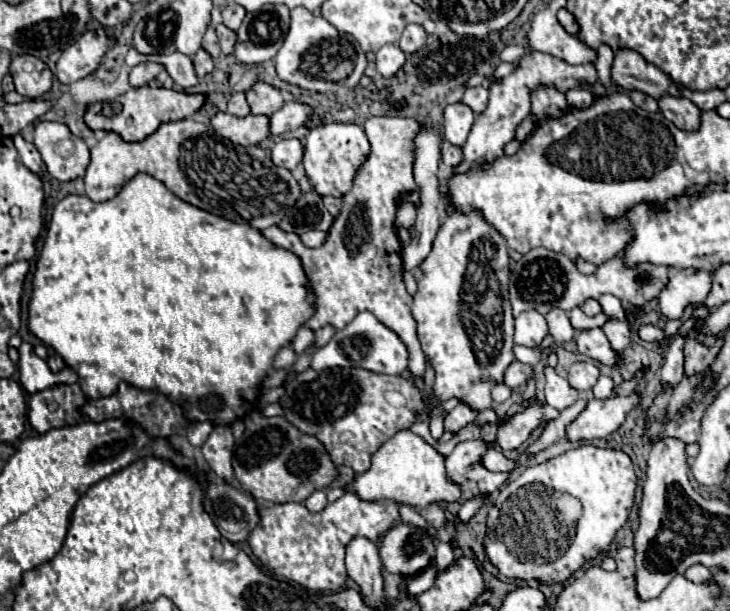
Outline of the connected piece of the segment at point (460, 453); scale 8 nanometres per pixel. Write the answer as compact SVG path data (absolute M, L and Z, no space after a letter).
M469 440L469 442L461 442L455 446L453 454L447 456L445 466L447 466L447 476L461 484L465 480L475 480L481 492L493 494L503 482L507 482L507 478L511 476L509 472L489 472L481 458L485 454L485 442L481 440Z

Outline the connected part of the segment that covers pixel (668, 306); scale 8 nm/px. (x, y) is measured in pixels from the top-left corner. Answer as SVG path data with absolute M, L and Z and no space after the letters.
M695 268L677 270L659 296L659 310L667 320L679 320L689 304L699 304L711 290L711 274Z

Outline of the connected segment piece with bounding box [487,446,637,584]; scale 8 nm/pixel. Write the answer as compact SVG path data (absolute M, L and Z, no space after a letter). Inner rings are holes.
M581 446L581 448L575 448L575 450L567 450L565 454L553 458L553 460L547 460L543 464L527 468L525 474L521 474L521 486L533 484L533 482L541 482L541 484L545 484L549 488L555 488L555 490L561 490L561 492L569 492L571 496L581 500L583 514L579 518L579 524L587 526L587 534L585 534L585 530L579 530L575 542L555 562L535 560L533 550L527 550L525 560L521 560L521 564L493 562L493 560L499 560L497 556L491 556L491 558L487 556L487 560L491 560L491 564L505 578L537 580L537 582L545 582L545 584L553 584L553 582L563 584L585 562L595 560L603 550L607 550L609 544L613 542L617 530L621 526L625 526L625 522L629 518L629 512L633 508L633 500L635 500L635 488L637 488L635 468L633 468L631 458L621 450ZM583 536L587 536L587 538L583 538Z

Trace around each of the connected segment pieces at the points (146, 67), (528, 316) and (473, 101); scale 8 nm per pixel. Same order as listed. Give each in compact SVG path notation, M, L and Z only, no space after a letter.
M155 62L137 64L137 66L133 66L131 72L129 72L129 84L131 84L133 88L145 86L145 84L149 84L151 80L155 80L161 70L163 70L163 66L161 66L161 64L155 64Z
M537 310L521 312L515 318L515 344L537 348L547 336L547 322Z
M483 86L467 88L467 90L465 90L465 96L463 96L463 102L465 102L475 114L481 114L481 112L485 110L487 100L489 100L489 90L483 88Z

